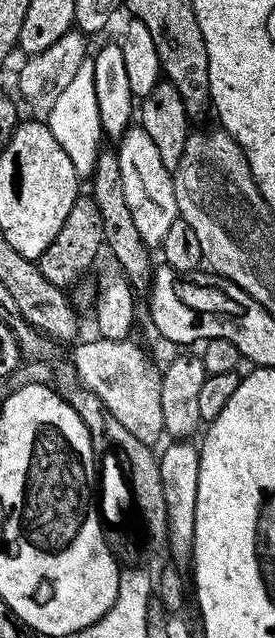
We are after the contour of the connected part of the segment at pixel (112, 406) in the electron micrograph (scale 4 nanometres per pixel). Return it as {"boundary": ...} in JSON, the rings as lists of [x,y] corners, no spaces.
{"boundary":[[[93,337],[90,343],[78,342],[73,351],[76,382],[99,397],[111,416],[141,441],[157,445],[165,435],[161,404],[161,371],[133,341],[117,342]]]}

